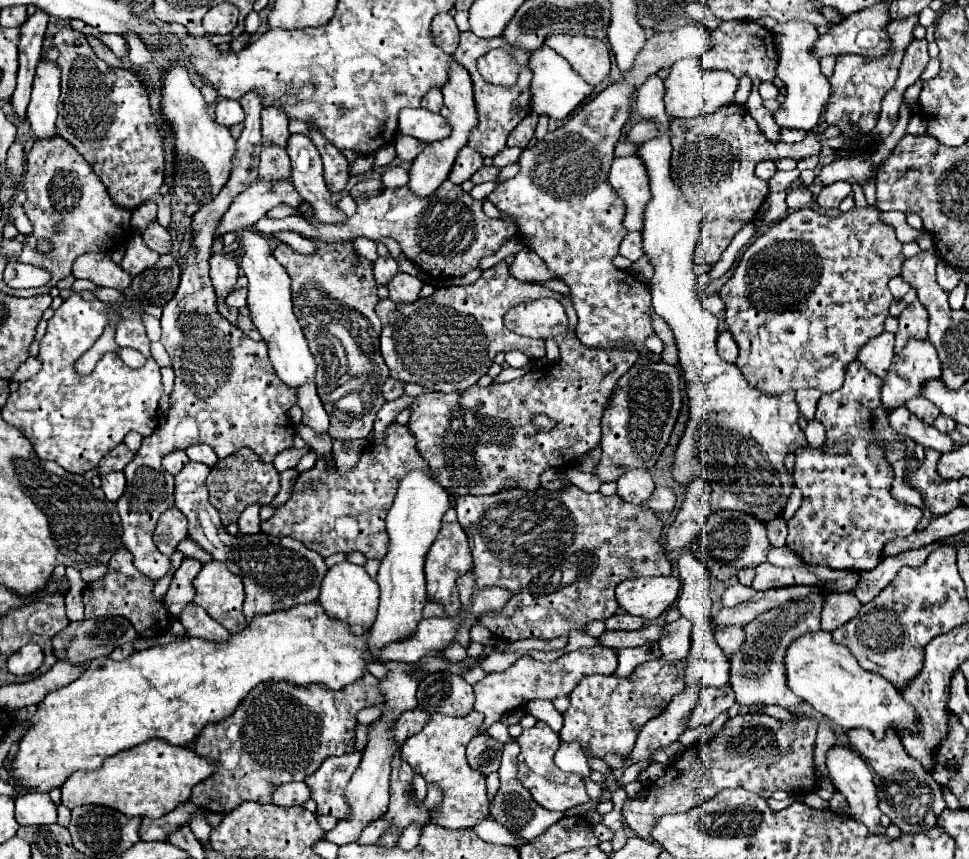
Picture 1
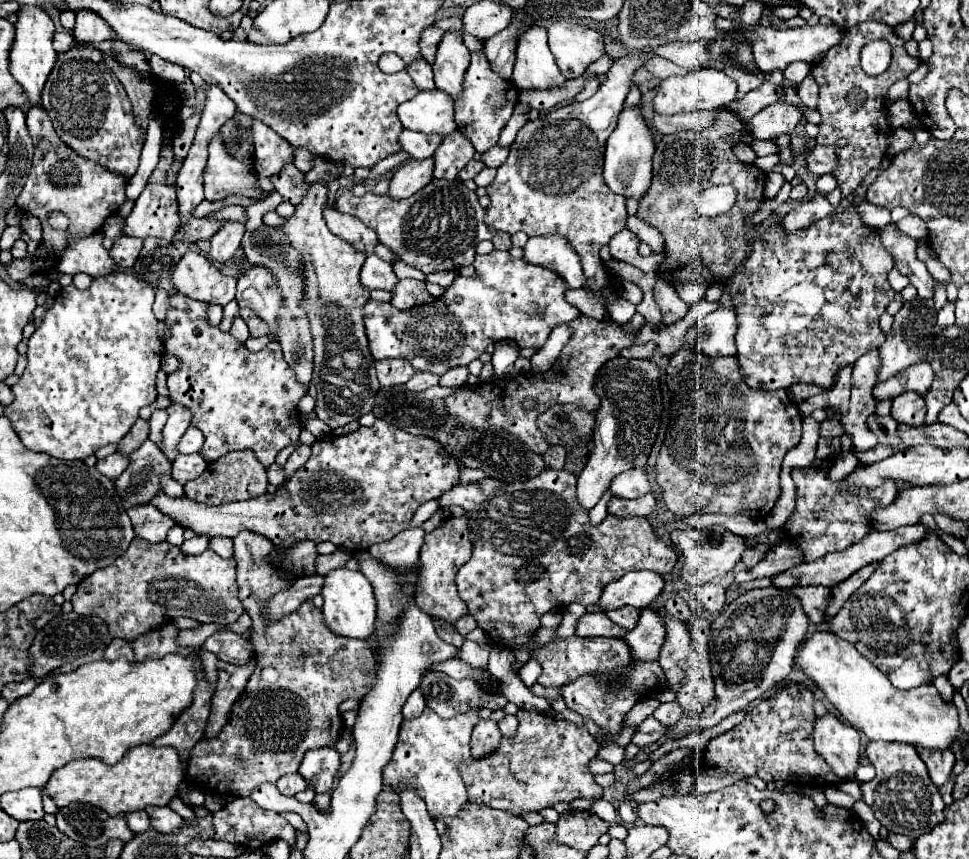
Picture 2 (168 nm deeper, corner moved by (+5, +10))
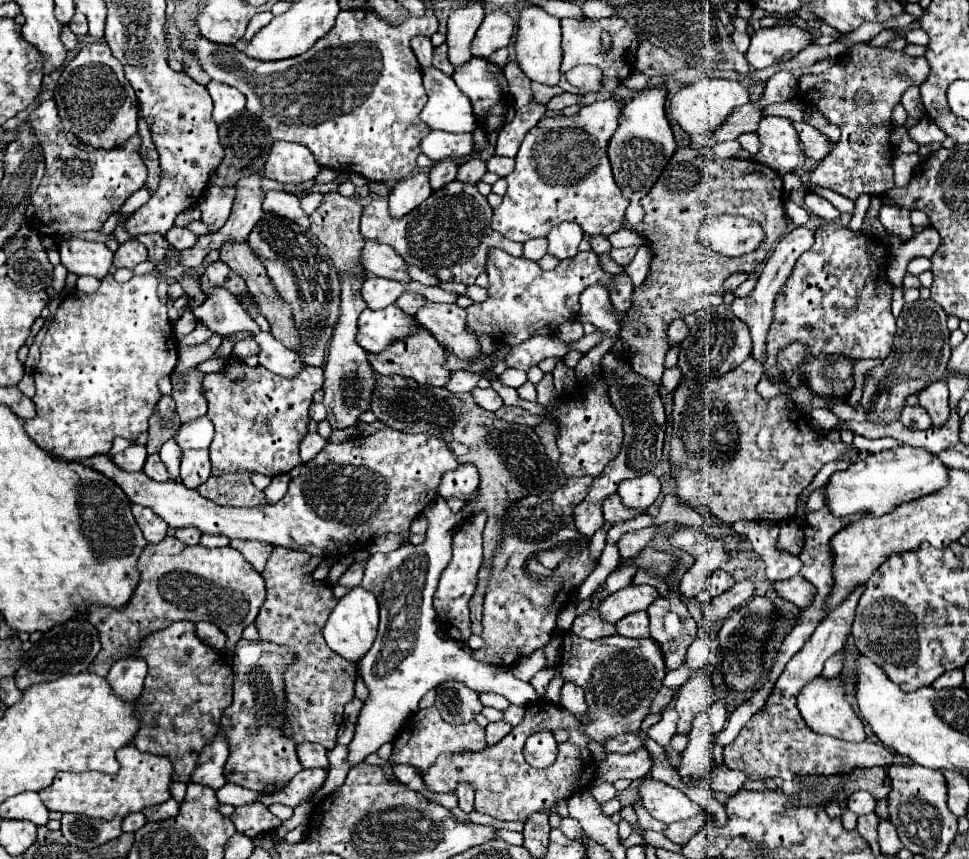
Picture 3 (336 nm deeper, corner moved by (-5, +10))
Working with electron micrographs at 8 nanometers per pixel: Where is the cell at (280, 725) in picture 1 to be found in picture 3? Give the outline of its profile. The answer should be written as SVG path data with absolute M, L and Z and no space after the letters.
M275 547L263 571L267 599L255 619L255 627L261 641L293 647L297 653L295 663L285 673L285 735L295 743L319 743L329 751L335 747L335 737L343 723L343 707L355 697L353 685L357 679L357 663L351 663L331 651L323 639L325 621L339 599L333 595L331 587L325 581L315 581L311 577L319 563L321 557L313 557L309 553L293 551L287 547Z

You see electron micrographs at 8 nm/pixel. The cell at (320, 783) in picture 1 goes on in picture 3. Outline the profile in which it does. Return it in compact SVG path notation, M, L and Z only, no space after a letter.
M297 745L297 757L303 767L329 767L327 749L321 749L321 745Z

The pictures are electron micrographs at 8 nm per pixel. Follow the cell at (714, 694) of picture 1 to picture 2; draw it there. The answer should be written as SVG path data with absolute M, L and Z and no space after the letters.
M671 701L671 703L661 703L659 709L653 713L657 717L657 721L661 721L665 727L671 727L675 725L681 717L683 717L683 709L677 701Z

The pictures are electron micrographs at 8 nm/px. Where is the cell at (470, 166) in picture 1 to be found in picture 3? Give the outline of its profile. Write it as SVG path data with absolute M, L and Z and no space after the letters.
M441 161L441 163L435 163L429 171L429 185L433 191L445 187L447 183L451 183L457 175L457 169L459 169L459 163L461 161Z

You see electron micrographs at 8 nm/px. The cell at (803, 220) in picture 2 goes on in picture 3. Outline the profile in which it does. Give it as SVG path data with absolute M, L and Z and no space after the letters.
M799 227L799 229L793 229L791 233L787 233L779 243L777 243L777 249L771 253L771 257L767 259L765 267L763 267L763 273L757 281L757 287L753 289L753 293L749 293L747 297L741 297L741 299L735 299L731 303L731 307L723 305L721 309L725 311L731 311L735 317L739 317L741 321L745 321L749 325L749 331L751 331L751 339L753 339L753 359L763 363L765 361L765 341L767 341L767 333L769 333L769 325L773 323L773 305L775 305L775 299L777 299L777 293L781 289L781 285L785 285L789 273L793 271L793 265L797 263L797 259L801 257L801 253L805 253L809 247L813 245L813 231L805 229L805 227Z

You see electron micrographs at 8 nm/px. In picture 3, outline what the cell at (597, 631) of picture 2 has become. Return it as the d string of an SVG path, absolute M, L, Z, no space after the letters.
M591 607L587 613L577 615L571 631L583 639L601 639L615 633L615 625L601 621L597 607Z

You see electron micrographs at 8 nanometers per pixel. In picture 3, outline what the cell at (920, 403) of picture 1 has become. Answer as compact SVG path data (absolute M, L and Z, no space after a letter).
M907 405L903 409L903 413L901 413L901 421L911 431L919 431L919 429L929 429L931 427L931 417L929 417L929 413L925 413L923 407Z

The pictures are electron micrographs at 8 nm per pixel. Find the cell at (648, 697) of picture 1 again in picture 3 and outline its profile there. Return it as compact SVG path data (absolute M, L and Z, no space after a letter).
M565 681L565 685L561 687L561 697L559 697L559 705L563 709L567 709L569 713L575 713L575 715L583 715L587 711L587 703L585 703L585 697L583 697L583 691Z

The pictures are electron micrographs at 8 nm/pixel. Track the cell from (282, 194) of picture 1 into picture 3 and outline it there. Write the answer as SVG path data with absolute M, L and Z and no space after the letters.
M173 227L173 229L169 229L169 233L165 233L165 239L167 239L169 245L173 245L177 251L183 251L183 249L189 249L189 247L195 245L197 235L191 233L191 231L185 229L185 227Z

